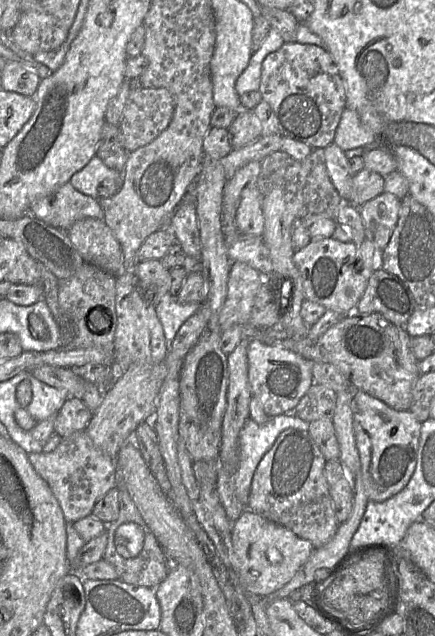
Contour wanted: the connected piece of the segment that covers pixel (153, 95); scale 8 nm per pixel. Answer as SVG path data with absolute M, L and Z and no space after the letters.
M165 88L130 90L119 124L127 152L152 142L170 124L175 104Z

